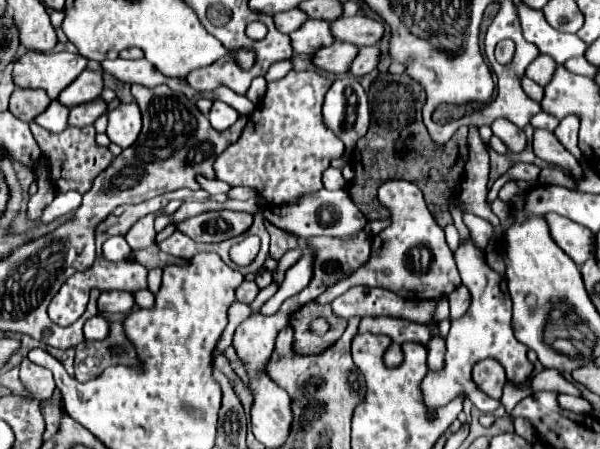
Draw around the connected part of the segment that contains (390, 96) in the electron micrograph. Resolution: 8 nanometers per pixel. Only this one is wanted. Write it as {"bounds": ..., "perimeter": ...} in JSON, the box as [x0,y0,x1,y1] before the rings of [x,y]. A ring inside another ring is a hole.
{"bounds":[351,75,469,227],"perimeter":[[[379,75],[369,89],[369,107],[371,107],[371,127],[365,137],[357,141],[353,153],[355,179],[351,181],[351,195],[355,205],[367,215],[369,221],[387,219],[387,207],[379,203],[377,189],[391,179],[407,179],[421,187],[427,207],[433,213],[435,221],[445,227],[451,223],[451,213],[447,209],[449,201],[457,195],[453,193],[453,183],[461,179],[465,163],[469,157],[467,127],[459,127],[453,139],[445,145],[433,143],[427,133],[427,127],[421,119],[421,107],[425,103],[425,91],[409,75]]]}

